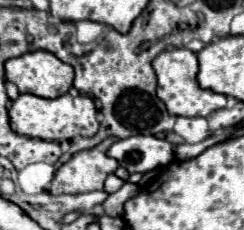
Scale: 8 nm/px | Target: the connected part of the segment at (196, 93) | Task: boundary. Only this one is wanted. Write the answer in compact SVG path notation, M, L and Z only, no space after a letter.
M170 47L164 49L154 61L152 67L158 75L158 97L164 101L170 115L184 115L184 117L208 117L212 111L226 107L226 97L222 93L204 91L198 87L196 73L198 73L198 59L192 51L184 47Z

